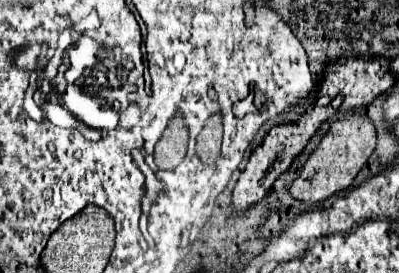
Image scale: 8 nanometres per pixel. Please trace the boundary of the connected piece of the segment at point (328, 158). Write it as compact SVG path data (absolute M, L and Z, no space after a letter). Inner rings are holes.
M348 114L346 118L332 122L332 128L328 130L328 134L320 142L320 146L312 152L312 156L304 164L304 168L302 168L300 176L294 180L290 192L294 194L294 198L298 202L322 204L332 194L338 194L352 184L352 180L360 172L360 168L370 158L374 146L376 146L376 128L366 116Z

